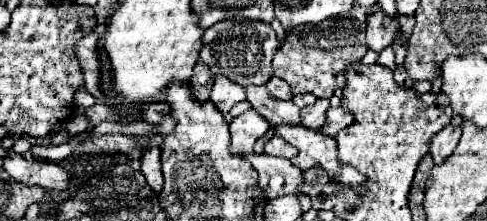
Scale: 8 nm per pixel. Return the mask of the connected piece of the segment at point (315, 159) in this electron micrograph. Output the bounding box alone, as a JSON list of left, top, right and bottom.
[275,125,367,187]

